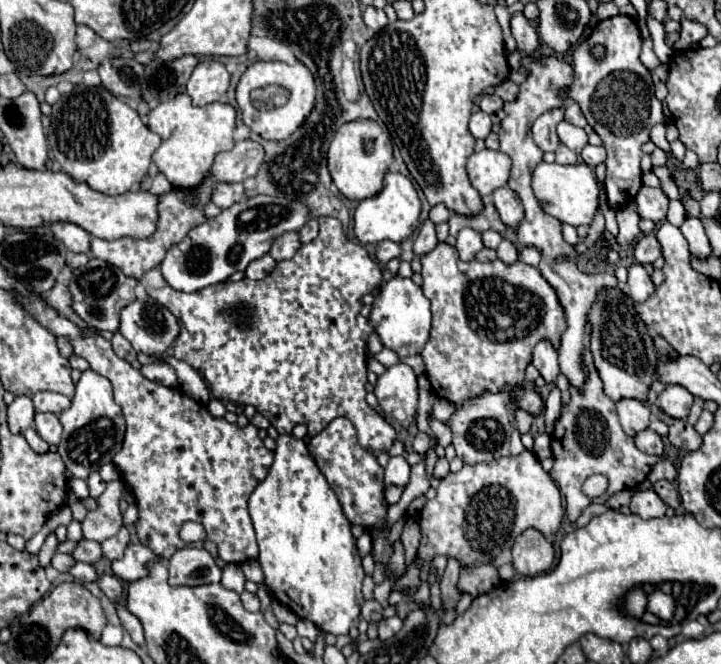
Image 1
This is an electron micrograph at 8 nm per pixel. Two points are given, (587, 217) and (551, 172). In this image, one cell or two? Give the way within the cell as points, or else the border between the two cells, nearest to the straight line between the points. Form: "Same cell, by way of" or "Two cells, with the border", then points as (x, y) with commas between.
Same cell, by way of (578, 204)

